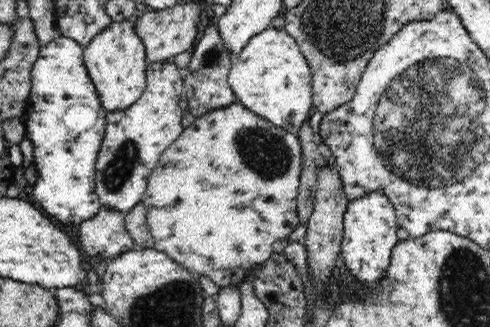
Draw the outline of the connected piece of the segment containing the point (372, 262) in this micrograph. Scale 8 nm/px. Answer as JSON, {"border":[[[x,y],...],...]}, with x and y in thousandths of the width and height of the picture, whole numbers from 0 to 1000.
{"border":[[[753,584],[737,606],[714,612],[702,654],[698,768],[706,813],[733,862],[769,862],[790,826],[798,768],[810,737],[812,697],[806,636],[782,584]]]}

